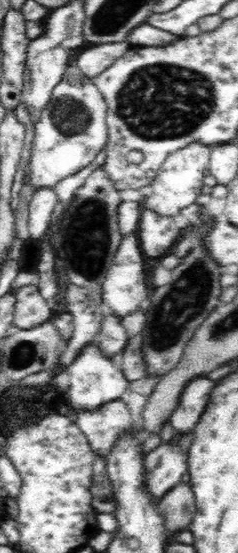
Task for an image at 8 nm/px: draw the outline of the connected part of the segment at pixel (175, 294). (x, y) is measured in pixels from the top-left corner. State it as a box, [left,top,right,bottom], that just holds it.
[141,244,221,377]

